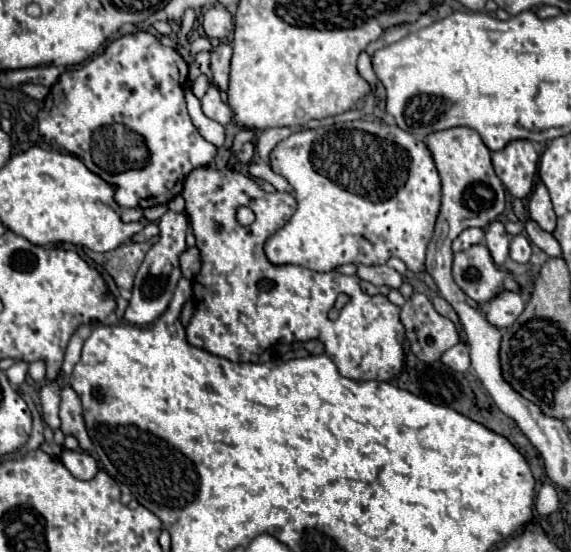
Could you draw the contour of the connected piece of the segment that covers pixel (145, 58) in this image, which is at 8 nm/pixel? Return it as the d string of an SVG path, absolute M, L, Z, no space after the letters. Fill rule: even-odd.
M135 32L129 36L123 36L119 40L113 40L101 54L87 60L83 66L75 70L63 70L59 80L51 86L45 106L39 112L39 134L43 140L51 146L65 148L69 154L75 154L83 160L83 164L99 174L109 184L117 186L115 200L123 208L151 208L157 204L167 204L171 198L181 194L183 182L187 174L193 168L207 166L215 154L217 148L203 140L203 136L193 126L187 106L185 106L185 92L183 82L187 82L187 62L179 56L177 50L163 46L153 34L149 32ZM123 124L125 128L139 134L147 148L147 158L141 160L141 164L135 166L115 166L115 168L101 168L91 160L91 136L101 126L113 126Z

